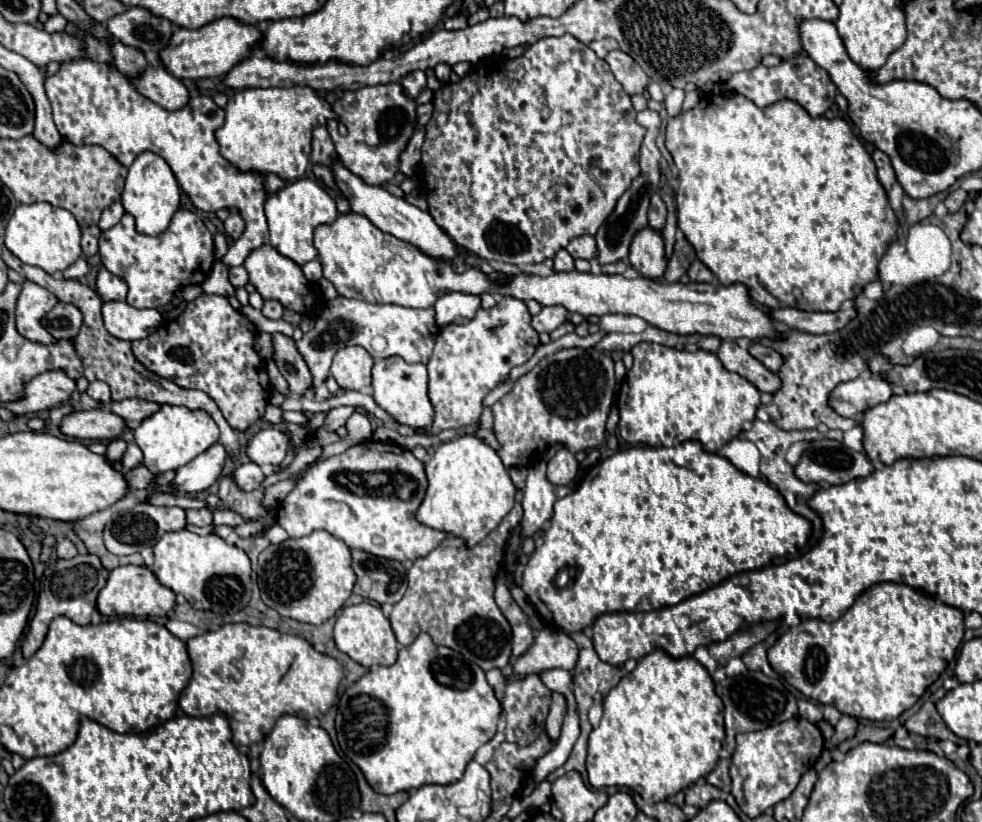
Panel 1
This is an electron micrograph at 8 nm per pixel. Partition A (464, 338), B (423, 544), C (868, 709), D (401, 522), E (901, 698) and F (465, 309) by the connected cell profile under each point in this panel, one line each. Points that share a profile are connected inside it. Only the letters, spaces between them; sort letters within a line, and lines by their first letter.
A
B D
C E
F

